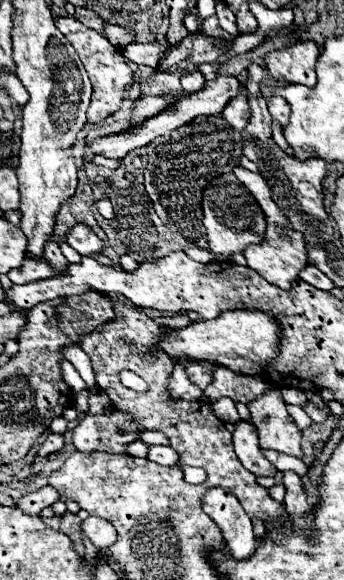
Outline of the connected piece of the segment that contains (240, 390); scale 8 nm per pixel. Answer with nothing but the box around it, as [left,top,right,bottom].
[204,367,266,403]

